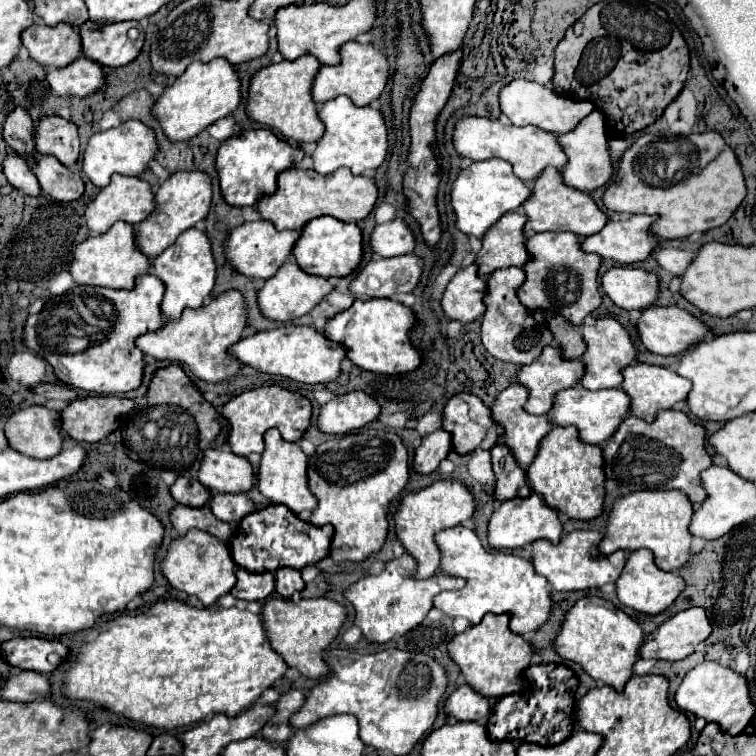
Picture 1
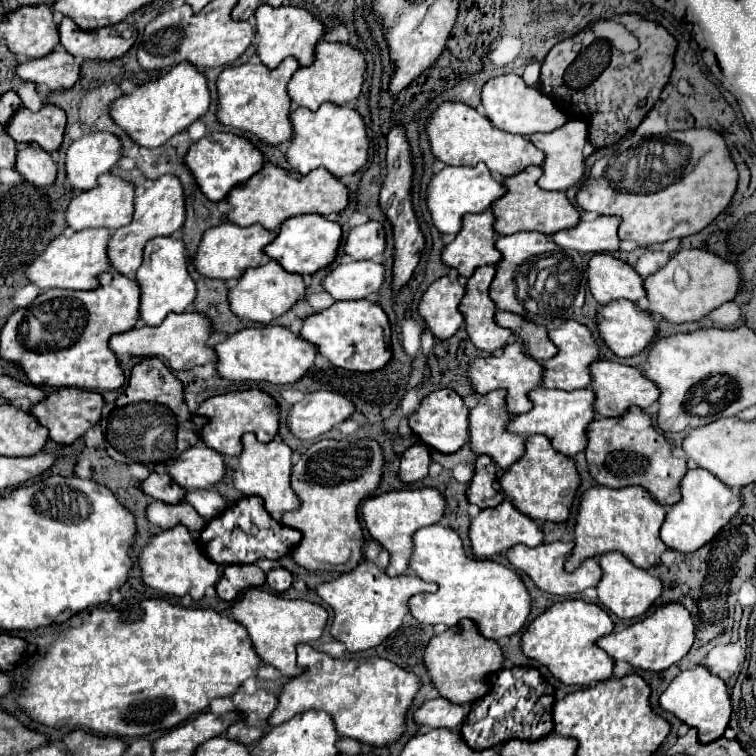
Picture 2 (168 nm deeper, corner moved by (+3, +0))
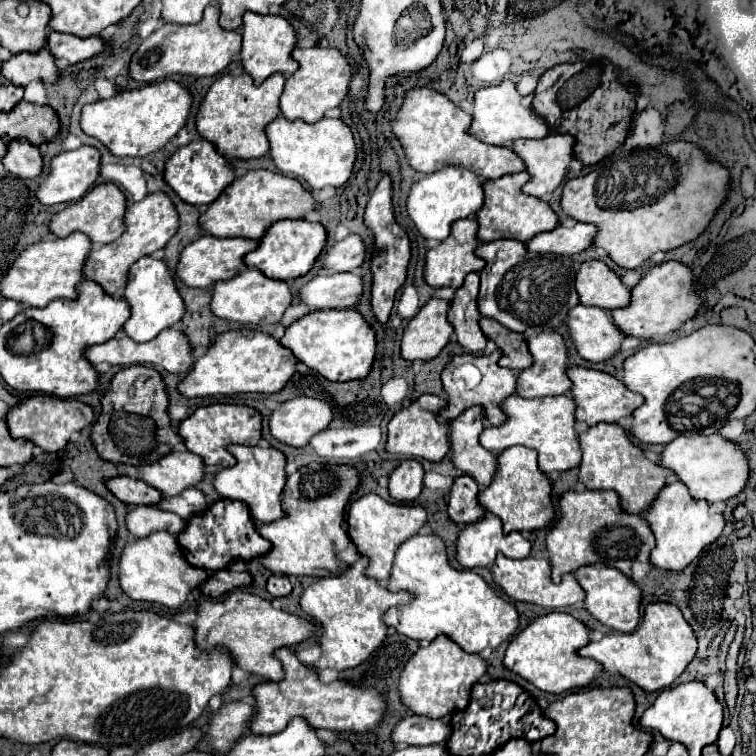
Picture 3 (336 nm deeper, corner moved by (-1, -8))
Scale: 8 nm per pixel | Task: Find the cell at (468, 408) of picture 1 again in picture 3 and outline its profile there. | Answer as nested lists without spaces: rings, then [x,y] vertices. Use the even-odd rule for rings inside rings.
[[[423,394],[409,408],[401,408],[389,422],[389,440],[387,452],[391,454],[409,454],[415,458],[425,458],[429,462],[441,462],[449,452],[449,422],[439,418],[441,408],[445,408],[445,398]]]

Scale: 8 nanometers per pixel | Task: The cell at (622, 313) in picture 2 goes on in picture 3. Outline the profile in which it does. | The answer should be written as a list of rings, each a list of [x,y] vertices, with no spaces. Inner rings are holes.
[[[575,306],[569,310],[571,338],[577,352],[589,362],[605,362],[613,358],[625,340],[625,334],[613,326],[613,318],[603,308]]]

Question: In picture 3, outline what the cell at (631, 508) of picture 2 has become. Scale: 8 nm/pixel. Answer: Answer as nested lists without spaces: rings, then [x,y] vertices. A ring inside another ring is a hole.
[[[583,490],[565,492],[559,510],[557,524],[547,534],[547,552],[551,560],[551,578],[561,582],[563,574],[575,572],[581,566],[595,562],[613,566],[625,576],[631,574],[631,564],[635,560],[649,562],[649,552],[653,550],[653,532],[645,524],[643,516],[635,516],[621,508],[617,492],[611,490]]]

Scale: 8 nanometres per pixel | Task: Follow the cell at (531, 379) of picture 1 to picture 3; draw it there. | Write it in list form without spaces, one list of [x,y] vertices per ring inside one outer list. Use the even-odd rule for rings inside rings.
[[[495,350],[493,354],[455,356],[447,364],[447,368],[441,374],[441,380],[443,380],[445,392],[447,392],[449,406],[441,412],[441,418],[453,420],[453,418],[461,416],[461,412],[465,412],[465,408],[471,408],[475,404],[483,404],[487,408],[485,416],[487,416],[489,424],[493,424],[493,426],[505,424],[507,416],[503,414],[501,402],[515,394],[515,390],[517,390],[517,372],[499,366],[499,358],[501,358],[501,350]]]

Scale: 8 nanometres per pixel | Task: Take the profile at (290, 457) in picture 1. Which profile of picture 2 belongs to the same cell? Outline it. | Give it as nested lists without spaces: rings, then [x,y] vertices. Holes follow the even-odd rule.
[[[243,434],[243,452],[239,454],[239,462],[233,470],[233,486],[243,492],[245,496],[259,496],[263,498],[265,510],[279,520],[281,514],[297,510],[299,500],[295,492],[291,490],[289,478],[291,478],[291,448],[285,442],[271,440],[269,444],[261,444],[253,434]]]

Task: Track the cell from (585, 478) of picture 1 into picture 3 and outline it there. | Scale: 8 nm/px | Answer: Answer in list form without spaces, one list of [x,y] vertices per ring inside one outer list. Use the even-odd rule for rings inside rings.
[[[511,446],[499,454],[499,470],[487,490],[479,492],[481,506],[503,520],[503,530],[531,532],[553,522],[553,484],[545,472],[539,470],[537,450],[527,446]]]

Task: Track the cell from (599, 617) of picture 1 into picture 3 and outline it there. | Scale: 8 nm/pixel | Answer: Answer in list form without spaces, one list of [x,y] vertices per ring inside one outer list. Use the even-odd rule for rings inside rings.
[[[551,612],[531,622],[513,638],[505,652],[503,664],[525,680],[533,682],[539,690],[563,694],[589,686],[603,672],[601,664],[579,656],[579,650],[585,644],[589,644],[589,628],[581,620],[573,618],[571,614]]]

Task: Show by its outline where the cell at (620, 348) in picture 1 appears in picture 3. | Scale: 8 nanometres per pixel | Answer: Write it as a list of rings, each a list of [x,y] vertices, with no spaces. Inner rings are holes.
[[[543,330],[541,334],[527,338],[527,344],[535,358],[535,364],[531,368],[519,372],[517,394],[523,398],[543,398],[543,396],[567,394],[571,390],[573,382],[567,376],[567,368],[571,366],[571,360],[569,360],[569,348],[567,348],[565,338],[555,330]]]

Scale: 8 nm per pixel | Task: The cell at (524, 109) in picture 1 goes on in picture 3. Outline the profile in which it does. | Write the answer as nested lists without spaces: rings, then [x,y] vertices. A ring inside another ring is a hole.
[[[505,80],[497,86],[481,88],[475,94],[475,112],[473,112],[473,126],[471,134],[477,136],[485,144],[505,146],[511,144],[517,138],[541,138],[549,134],[549,126],[543,124],[543,120],[521,102],[521,94],[517,92],[515,84],[511,80]]]

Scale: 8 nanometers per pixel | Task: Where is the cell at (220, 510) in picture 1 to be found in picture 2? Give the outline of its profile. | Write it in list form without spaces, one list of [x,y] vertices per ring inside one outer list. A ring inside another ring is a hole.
[[[189,490],[185,492],[185,502],[191,504],[205,520],[213,520],[213,516],[219,516],[227,506],[217,490]]]

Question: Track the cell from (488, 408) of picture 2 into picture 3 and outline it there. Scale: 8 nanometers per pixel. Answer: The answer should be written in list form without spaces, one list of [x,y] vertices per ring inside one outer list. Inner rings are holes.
[[[469,408],[451,426],[451,458],[455,468],[473,476],[479,486],[489,486],[497,474],[497,452],[481,446],[479,436],[485,428],[485,408]]]

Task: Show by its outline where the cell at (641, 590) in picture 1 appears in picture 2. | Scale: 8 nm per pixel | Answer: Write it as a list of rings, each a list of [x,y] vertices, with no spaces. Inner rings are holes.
[[[607,552],[599,556],[599,564],[603,574],[597,584],[597,598],[609,612],[619,618],[635,618],[645,614],[653,600],[661,594],[661,580],[637,568],[635,564],[629,564],[629,560],[625,560],[625,556],[621,556],[619,552]]]

